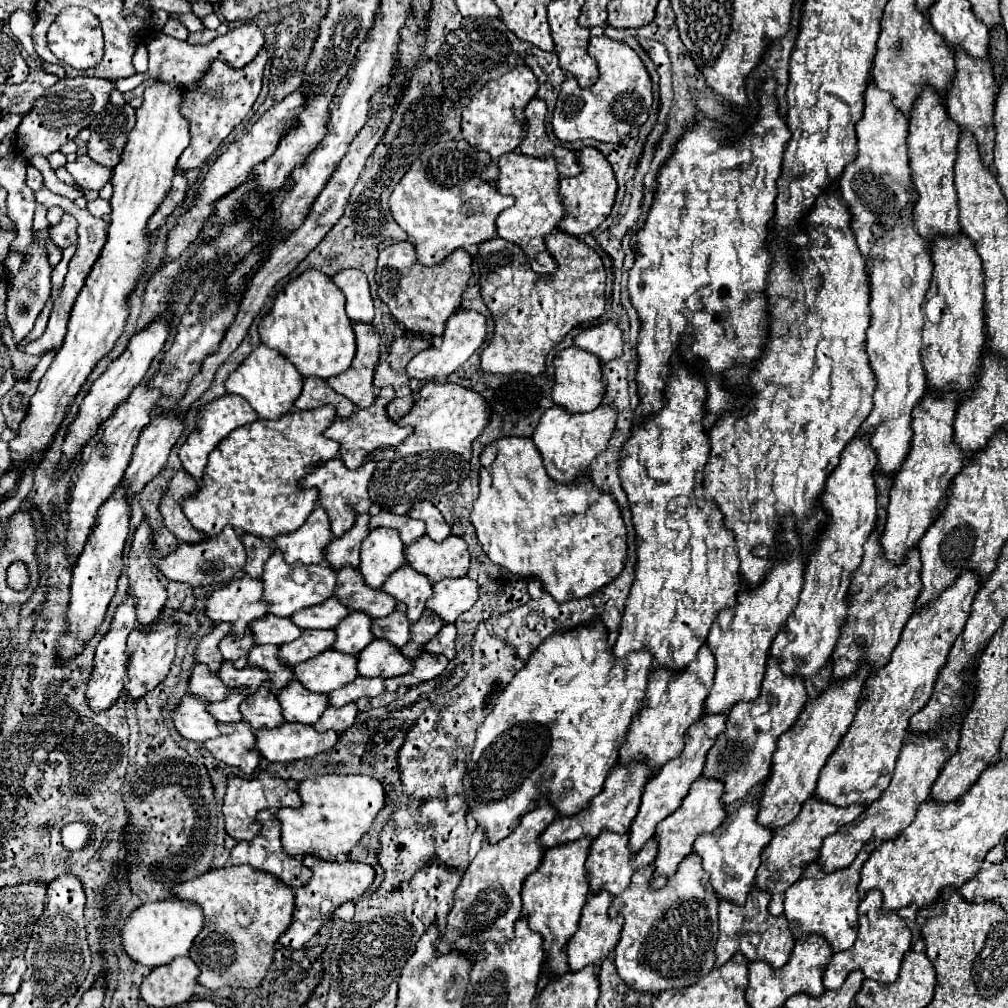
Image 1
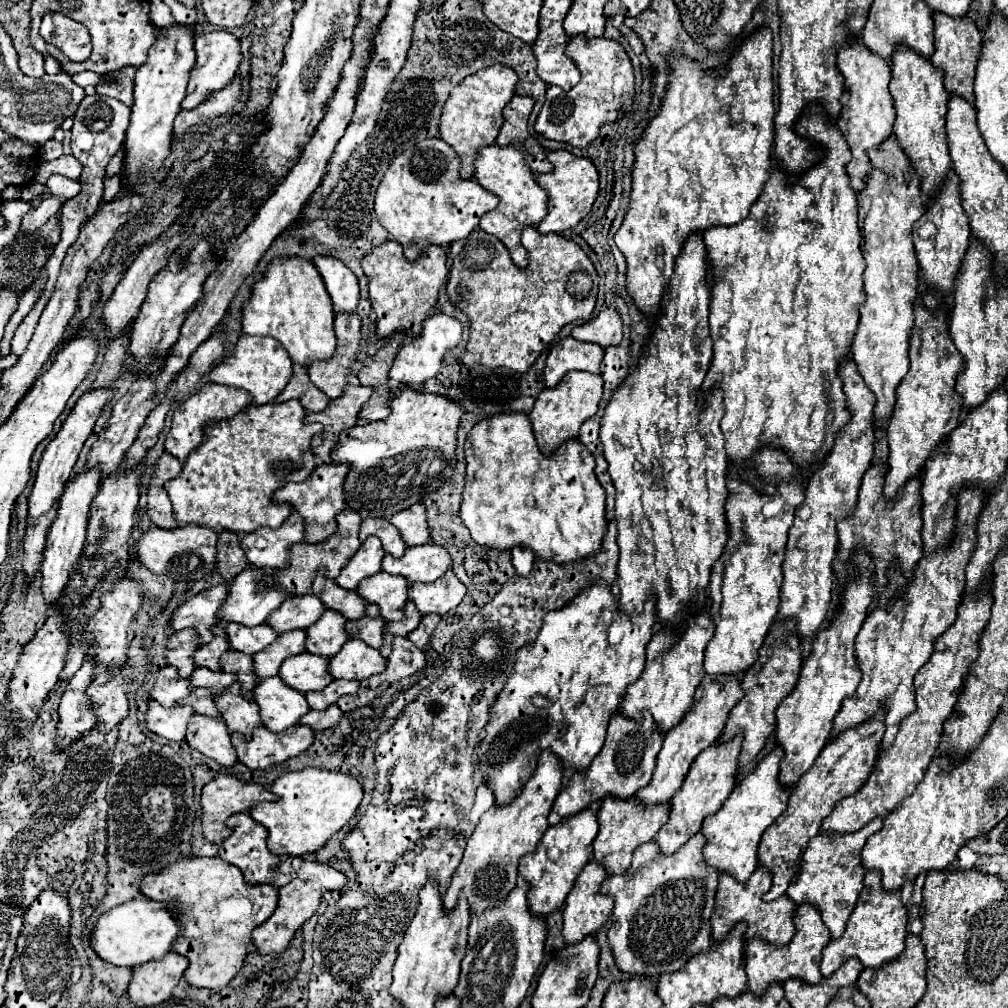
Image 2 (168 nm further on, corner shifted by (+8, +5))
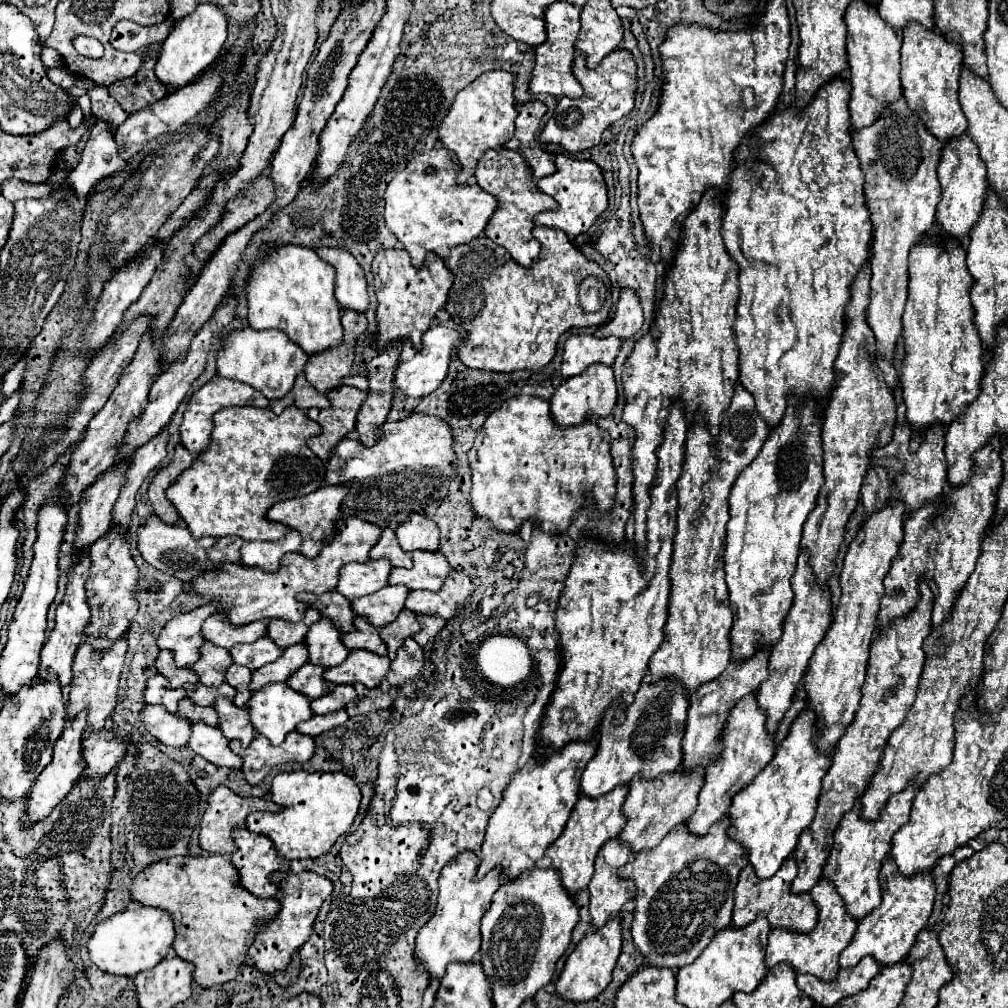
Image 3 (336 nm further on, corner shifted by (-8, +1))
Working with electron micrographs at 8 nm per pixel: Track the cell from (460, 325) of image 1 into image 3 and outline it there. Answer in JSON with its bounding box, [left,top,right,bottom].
[394,326,460,398]

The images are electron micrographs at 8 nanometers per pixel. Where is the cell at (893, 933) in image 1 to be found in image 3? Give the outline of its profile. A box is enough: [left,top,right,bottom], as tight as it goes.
[840,856,936,968]

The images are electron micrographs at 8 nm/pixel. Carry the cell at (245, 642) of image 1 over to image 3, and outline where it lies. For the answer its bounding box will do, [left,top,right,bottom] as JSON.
[190,642,232,686]

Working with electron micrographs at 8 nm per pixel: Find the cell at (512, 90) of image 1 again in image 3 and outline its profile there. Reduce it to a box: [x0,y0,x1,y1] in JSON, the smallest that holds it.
[438,70,518,174]

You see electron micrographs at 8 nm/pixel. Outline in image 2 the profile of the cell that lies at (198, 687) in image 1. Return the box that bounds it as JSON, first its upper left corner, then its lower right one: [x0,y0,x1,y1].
[150,666,194,706]

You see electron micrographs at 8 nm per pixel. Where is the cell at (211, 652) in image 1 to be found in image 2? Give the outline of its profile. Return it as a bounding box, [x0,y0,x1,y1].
[168,628,200,678]

